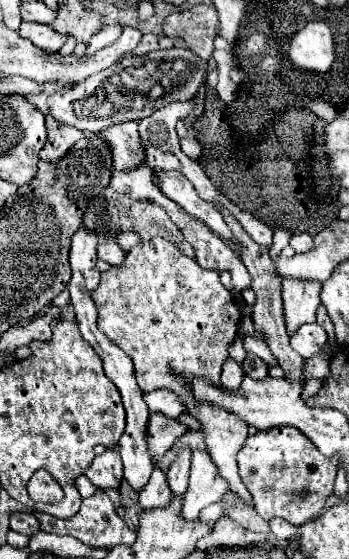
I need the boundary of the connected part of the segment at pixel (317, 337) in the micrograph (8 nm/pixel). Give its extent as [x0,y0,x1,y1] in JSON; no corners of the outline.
[289,324,333,360]

